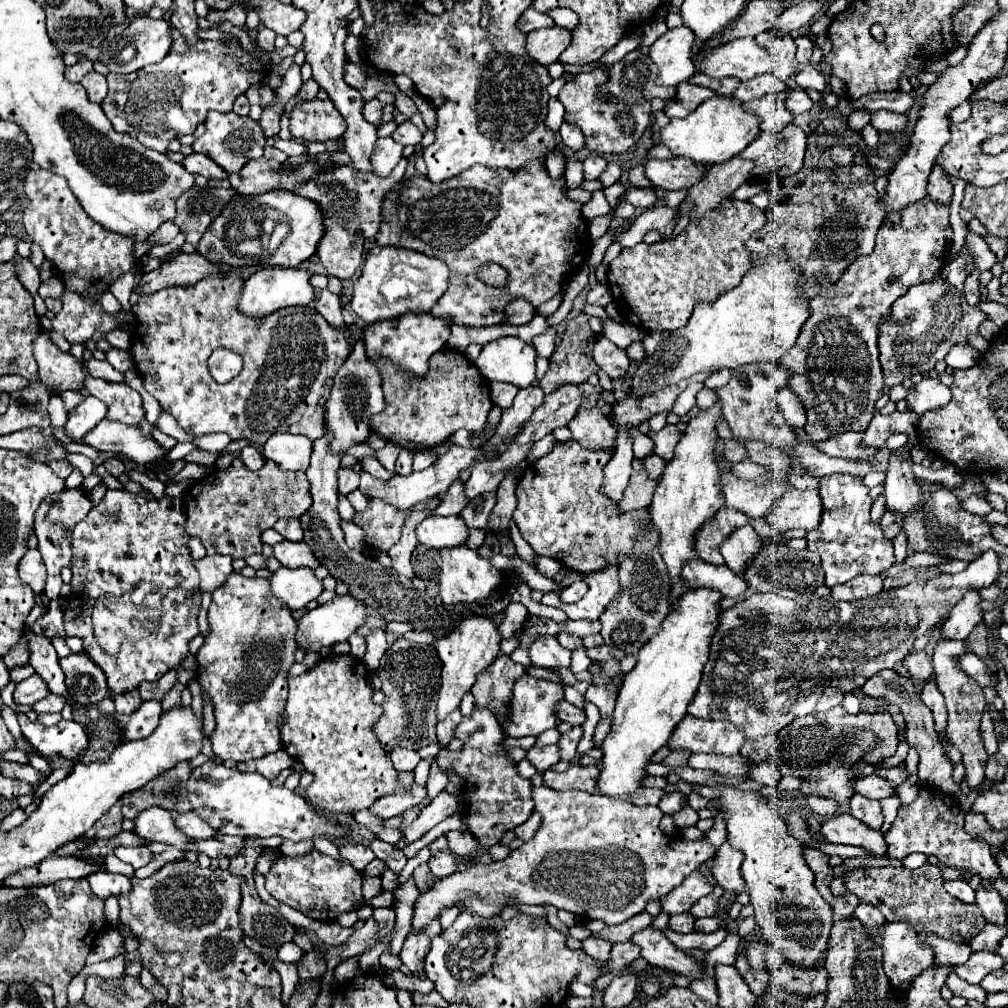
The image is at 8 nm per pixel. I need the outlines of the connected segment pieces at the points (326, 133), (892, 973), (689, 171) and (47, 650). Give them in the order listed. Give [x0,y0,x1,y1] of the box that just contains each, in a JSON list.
[[291,99,347,141],[863,923,935,989],[645,157,705,189],[25,631,73,703]]

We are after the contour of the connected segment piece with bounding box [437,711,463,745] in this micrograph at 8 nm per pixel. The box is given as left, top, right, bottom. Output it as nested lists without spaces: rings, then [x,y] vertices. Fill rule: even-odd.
[[[453,711],[445,721],[437,723],[437,739],[439,739],[439,745],[447,745],[451,739],[455,739],[455,725],[463,719],[463,715],[459,711]]]

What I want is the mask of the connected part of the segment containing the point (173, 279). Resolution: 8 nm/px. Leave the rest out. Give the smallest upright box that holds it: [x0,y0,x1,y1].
[137,251,223,293]

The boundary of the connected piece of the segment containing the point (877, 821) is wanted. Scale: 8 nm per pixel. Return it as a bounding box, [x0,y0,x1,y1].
[849,795,883,829]

